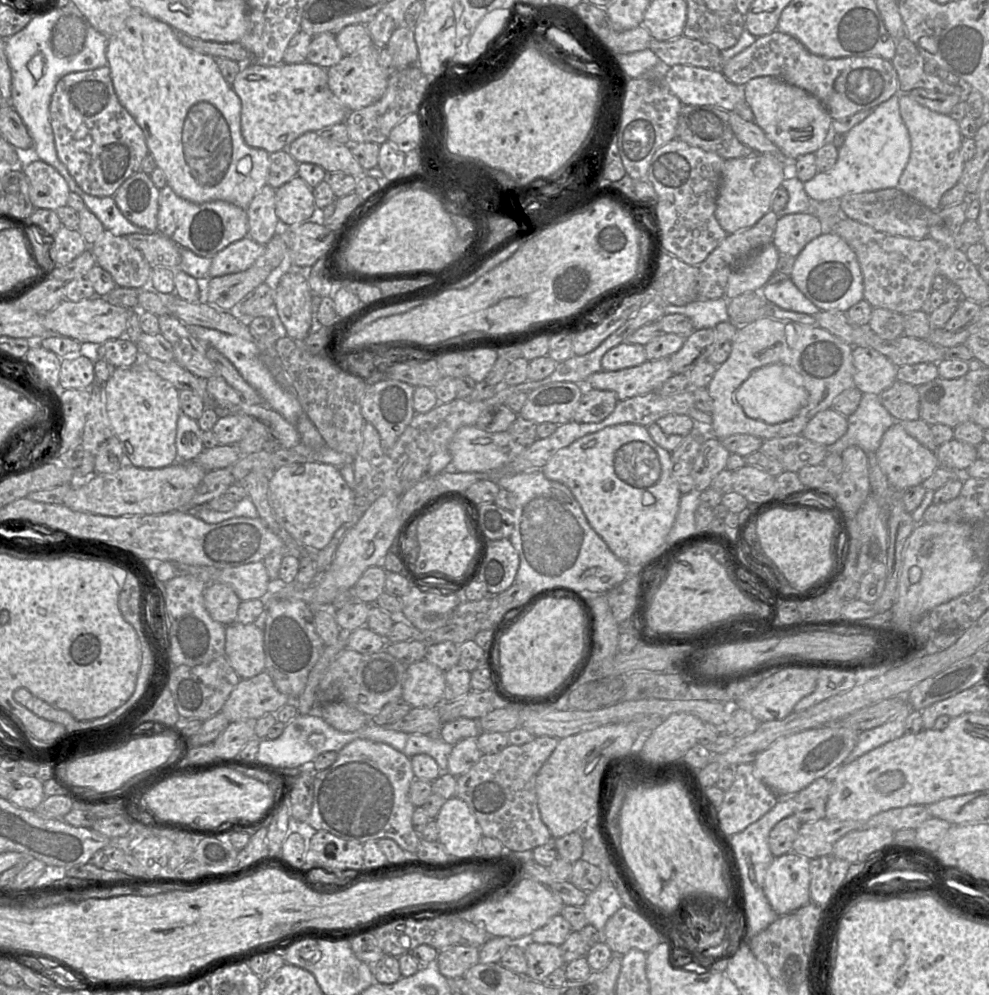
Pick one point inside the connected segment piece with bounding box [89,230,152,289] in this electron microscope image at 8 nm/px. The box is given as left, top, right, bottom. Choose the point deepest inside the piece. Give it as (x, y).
(128, 267)

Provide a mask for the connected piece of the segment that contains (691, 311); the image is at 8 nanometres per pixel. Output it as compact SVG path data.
M697 299L685 305L666 305L666 313L684 314L691 320L694 329L713 328L721 323L730 321L728 315L728 300Z

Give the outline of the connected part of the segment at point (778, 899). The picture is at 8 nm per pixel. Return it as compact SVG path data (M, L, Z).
M794 852L775 857L764 880L764 894L778 916L811 902L810 860Z

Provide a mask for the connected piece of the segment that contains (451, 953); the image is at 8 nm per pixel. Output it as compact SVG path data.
M455 945L439 951L437 964L439 972L446 978L462 978L479 961L480 947Z

